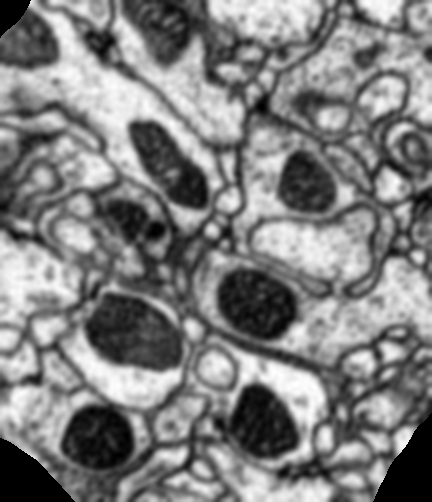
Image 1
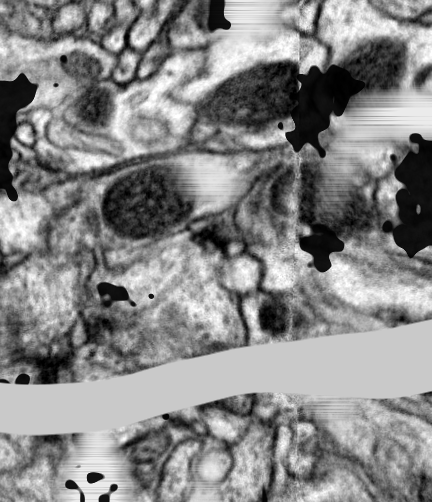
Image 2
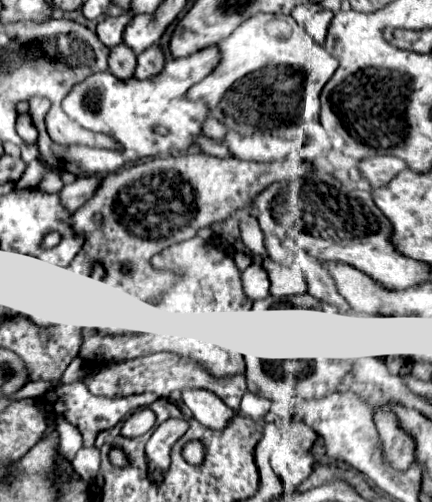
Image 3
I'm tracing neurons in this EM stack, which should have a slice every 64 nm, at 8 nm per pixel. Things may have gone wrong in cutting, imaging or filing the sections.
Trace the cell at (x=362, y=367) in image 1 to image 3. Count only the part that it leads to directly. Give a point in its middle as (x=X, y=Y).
(x=74, y=196)

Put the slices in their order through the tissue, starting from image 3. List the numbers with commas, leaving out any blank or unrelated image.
3, 2, 1

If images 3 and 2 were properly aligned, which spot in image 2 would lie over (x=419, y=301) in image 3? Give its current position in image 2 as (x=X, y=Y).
(x=408, y=295)

